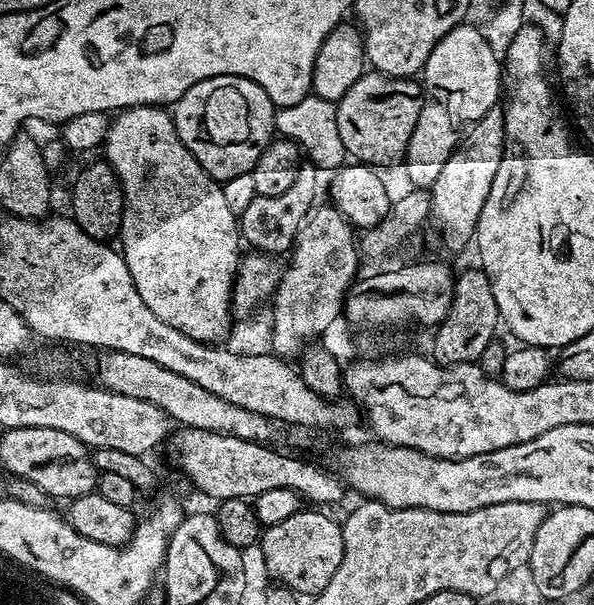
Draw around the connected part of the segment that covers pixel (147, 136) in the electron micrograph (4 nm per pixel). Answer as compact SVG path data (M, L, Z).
M130 106L128 110L118 111L110 119L107 138L103 141L101 150L102 153L107 153L104 154L105 161L110 164L113 172L119 178L120 184L123 185L123 223L117 238L118 241L123 241L121 253L129 268L129 276L133 276L133 284L137 284L137 292L141 292L141 300L145 300L145 308L149 308L149 312L153 312L153 316L157 316L157 320L165 320L165 324L169 324L169 328L173 328L177 332L185 332L185 336L189 336L195 342L222 343L231 333L233 327L231 291L235 288L235 275L239 273L241 261L239 223L237 215L229 212L229 204L225 201L222 185L207 175L205 168L201 168L201 164L193 156L193 152L189 152L189 148L185 148L185 144L181 144L181 140L177 136L175 119L162 106Z

